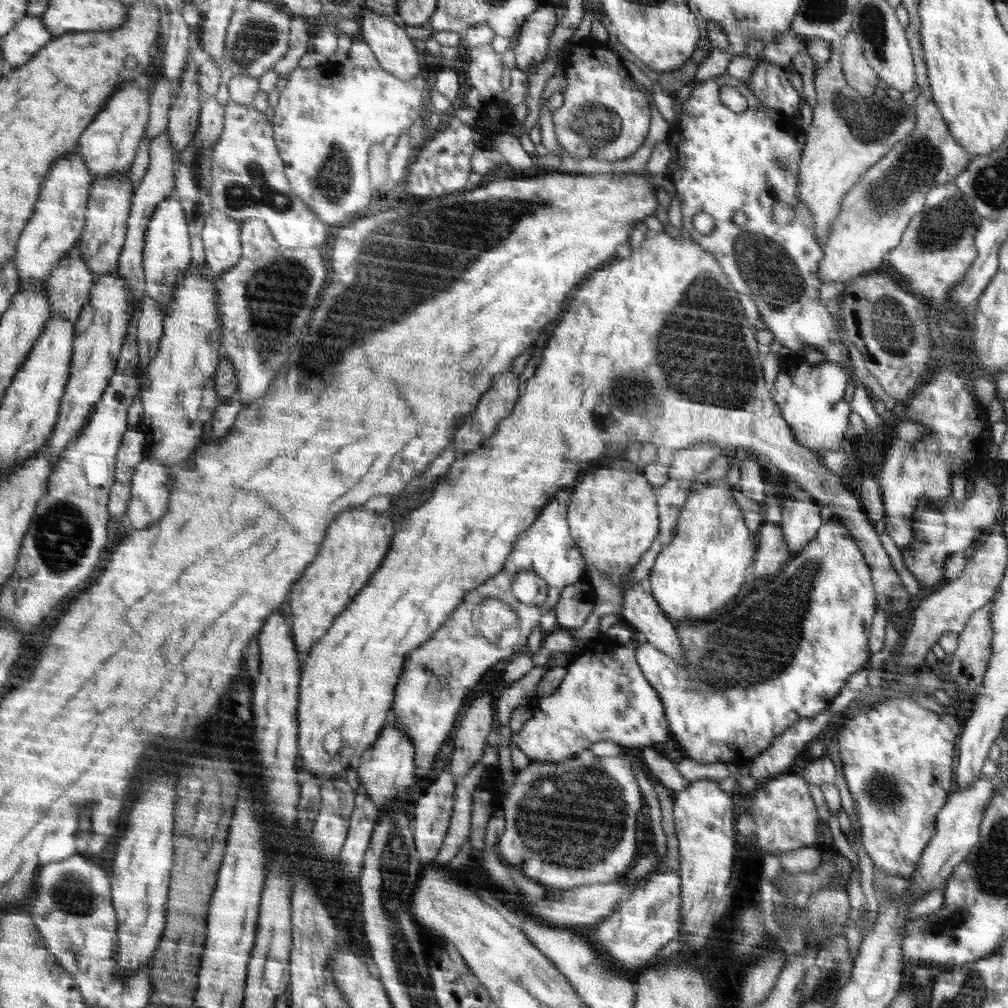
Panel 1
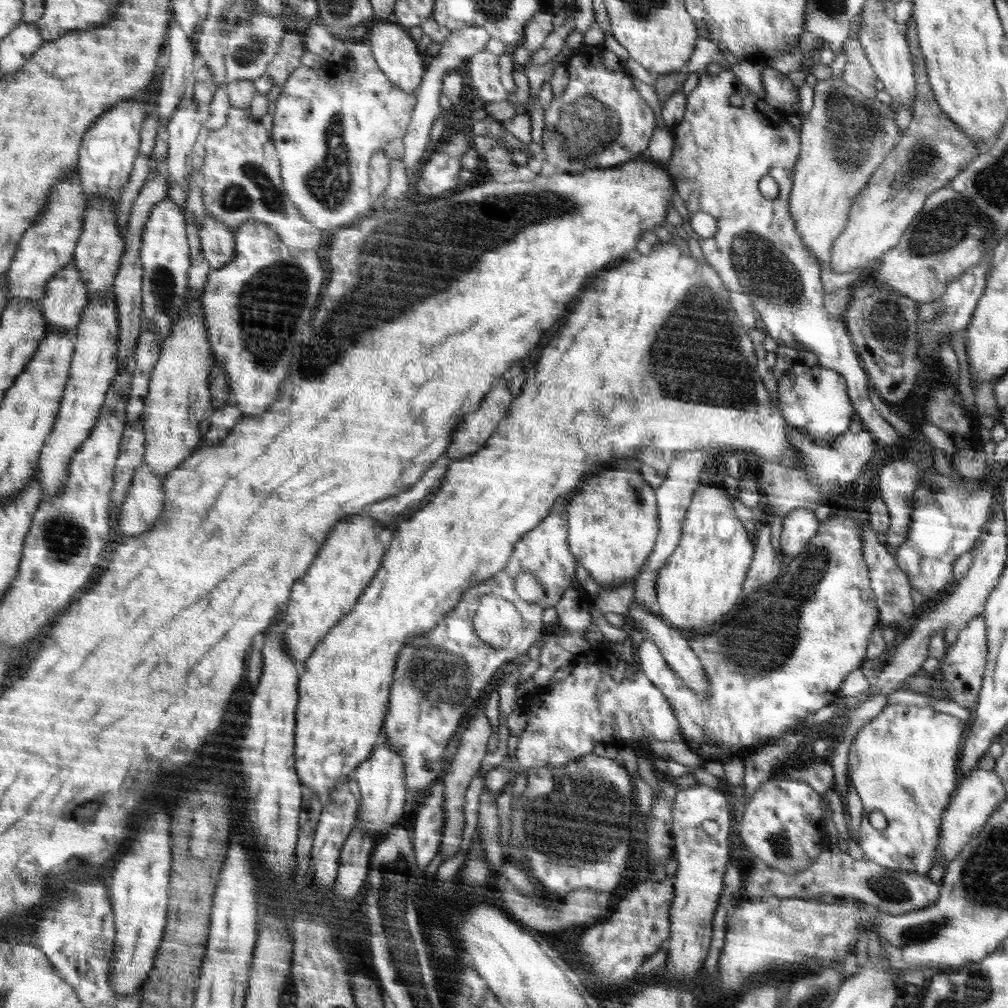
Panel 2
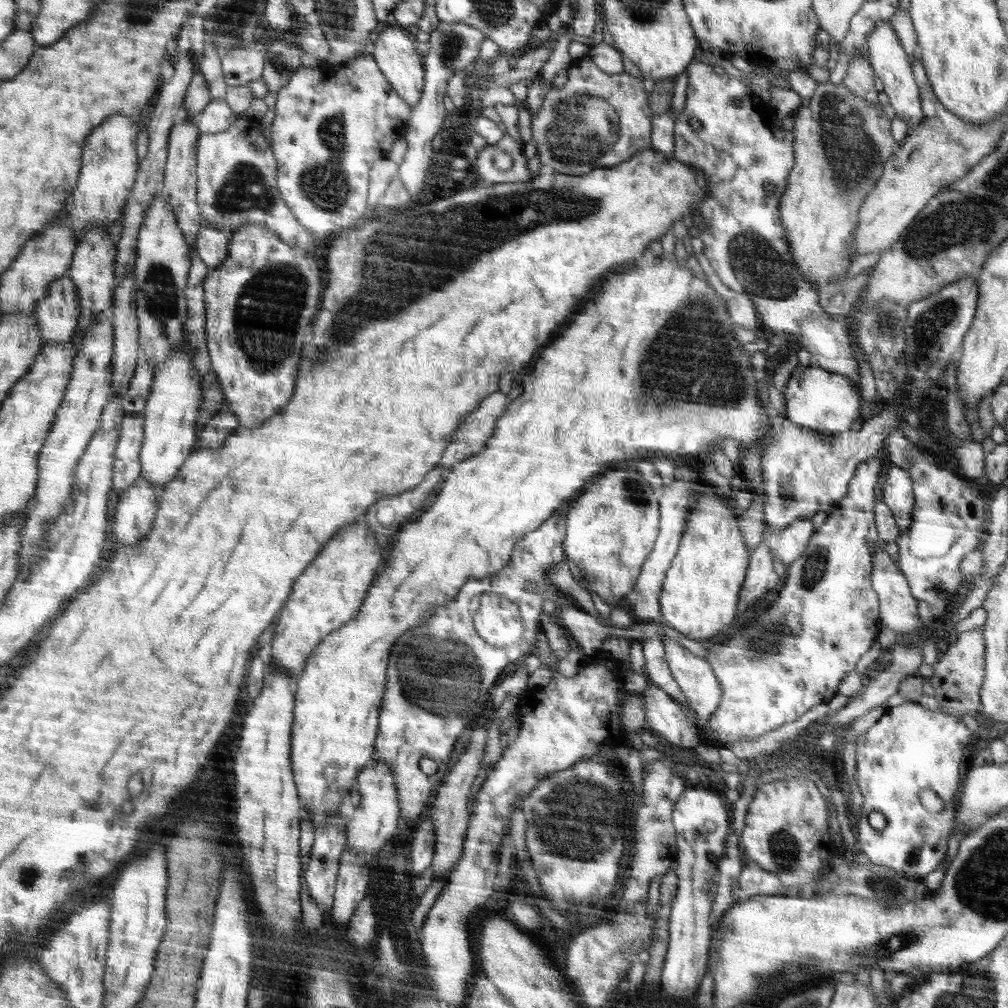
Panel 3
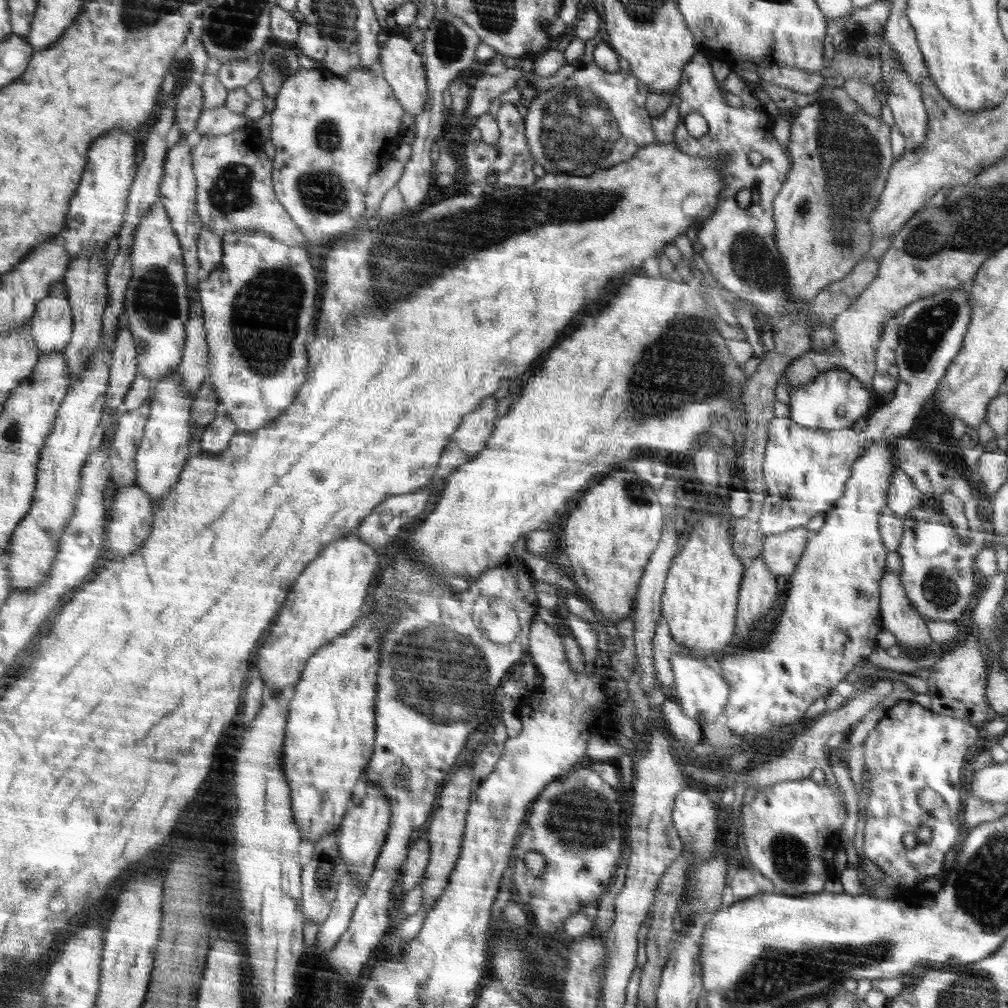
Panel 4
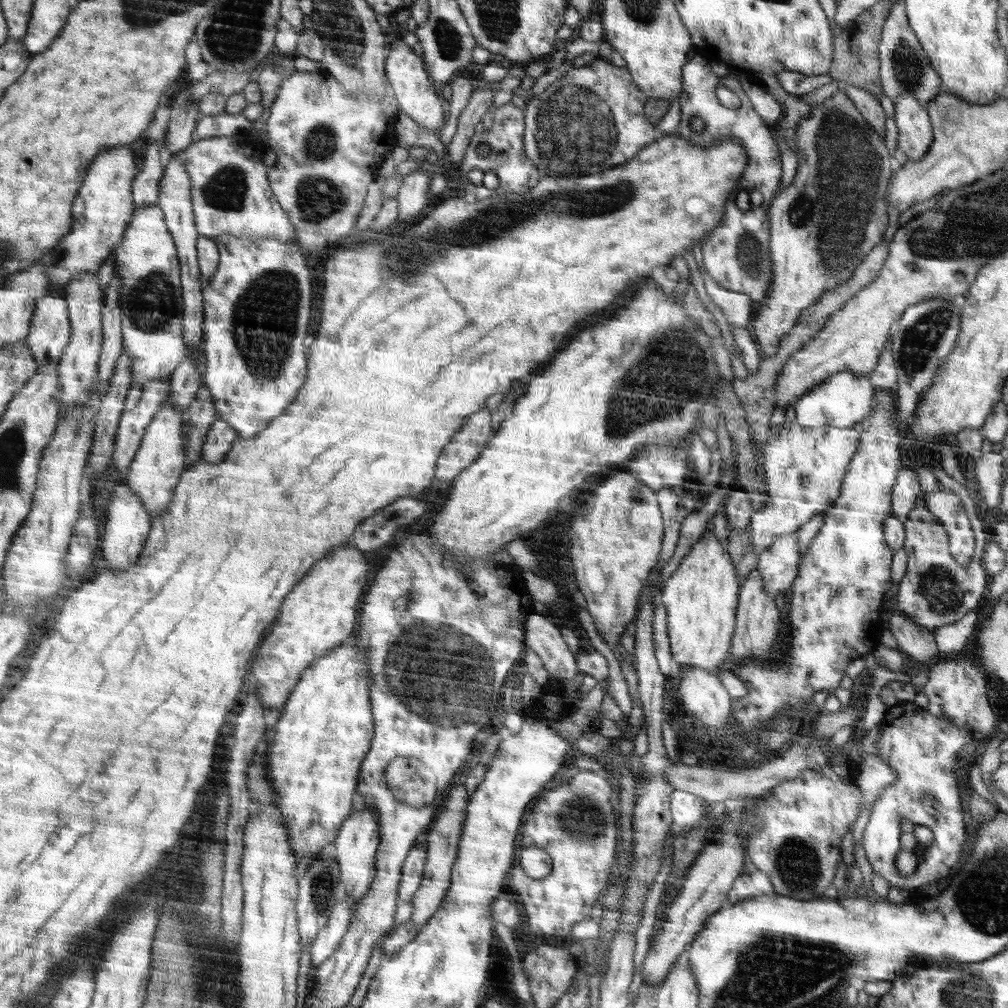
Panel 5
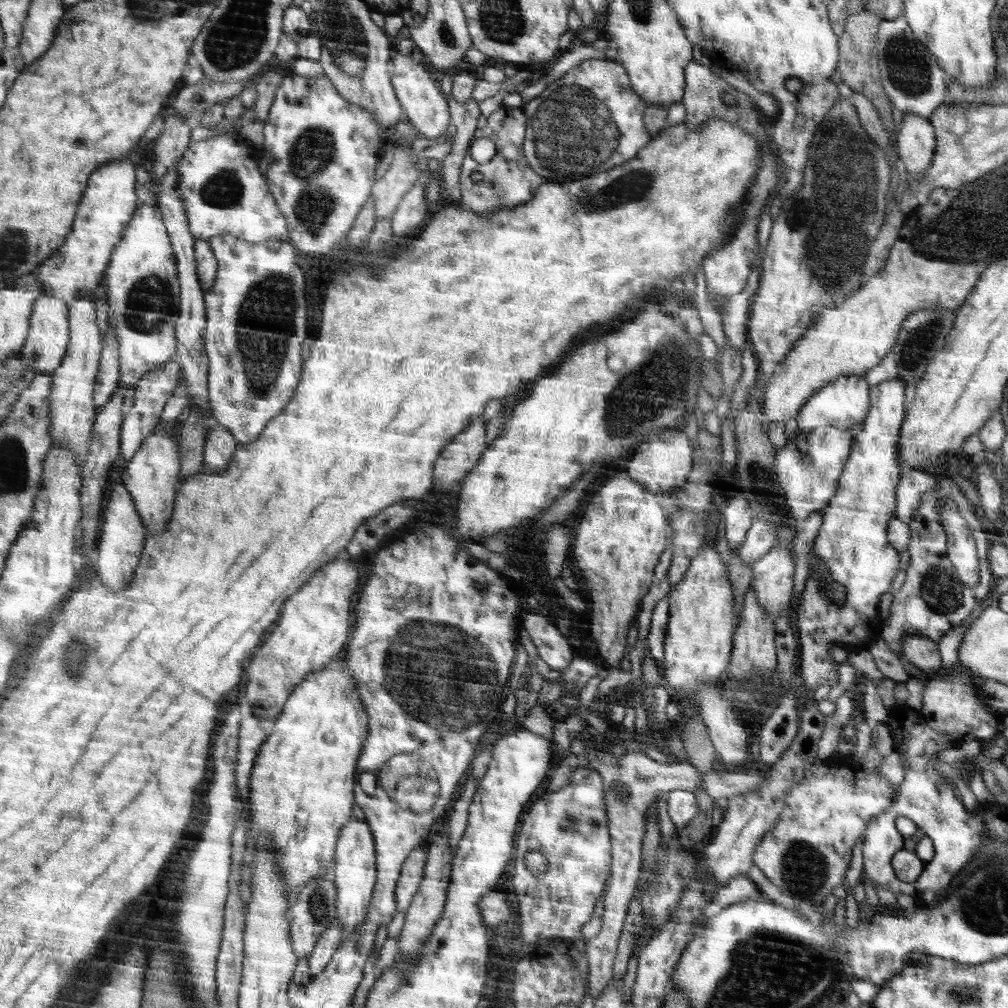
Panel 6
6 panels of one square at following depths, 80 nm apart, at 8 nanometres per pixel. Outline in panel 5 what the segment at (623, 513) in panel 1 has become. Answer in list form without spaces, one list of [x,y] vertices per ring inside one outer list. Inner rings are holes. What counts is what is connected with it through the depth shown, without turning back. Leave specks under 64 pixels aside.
[[[622,468],[620,474],[602,481],[602,484],[586,498],[580,512],[566,522],[570,527],[570,546],[567,552],[570,554],[574,576],[583,596],[582,603],[593,618],[595,628],[602,639],[614,649],[614,646],[620,645],[620,638],[626,632],[628,622],[636,616],[638,596],[642,594],[644,586],[648,585],[650,570],[656,564],[656,560],[659,560],[658,552],[662,546],[664,526],[662,526],[661,510],[658,510],[658,502],[656,502],[656,492],[652,492],[646,483]]]

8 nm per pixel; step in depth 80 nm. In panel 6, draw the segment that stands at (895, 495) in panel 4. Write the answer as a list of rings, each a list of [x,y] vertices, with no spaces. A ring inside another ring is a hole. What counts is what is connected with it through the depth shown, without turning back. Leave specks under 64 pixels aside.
[[[907,470],[897,486],[896,518],[906,524],[912,522],[922,506],[922,496],[926,490],[936,486],[936,480],[928,472]]]

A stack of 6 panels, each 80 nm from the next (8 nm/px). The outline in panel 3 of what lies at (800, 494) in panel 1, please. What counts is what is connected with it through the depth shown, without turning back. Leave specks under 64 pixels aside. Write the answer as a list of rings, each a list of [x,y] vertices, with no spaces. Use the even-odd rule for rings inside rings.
[[[798,519],[791,522],[785,529],[776,532],[775,537],[766,539],[773,558],[782,560],[785,568],[802,556],[815,531],[811,519]]]

